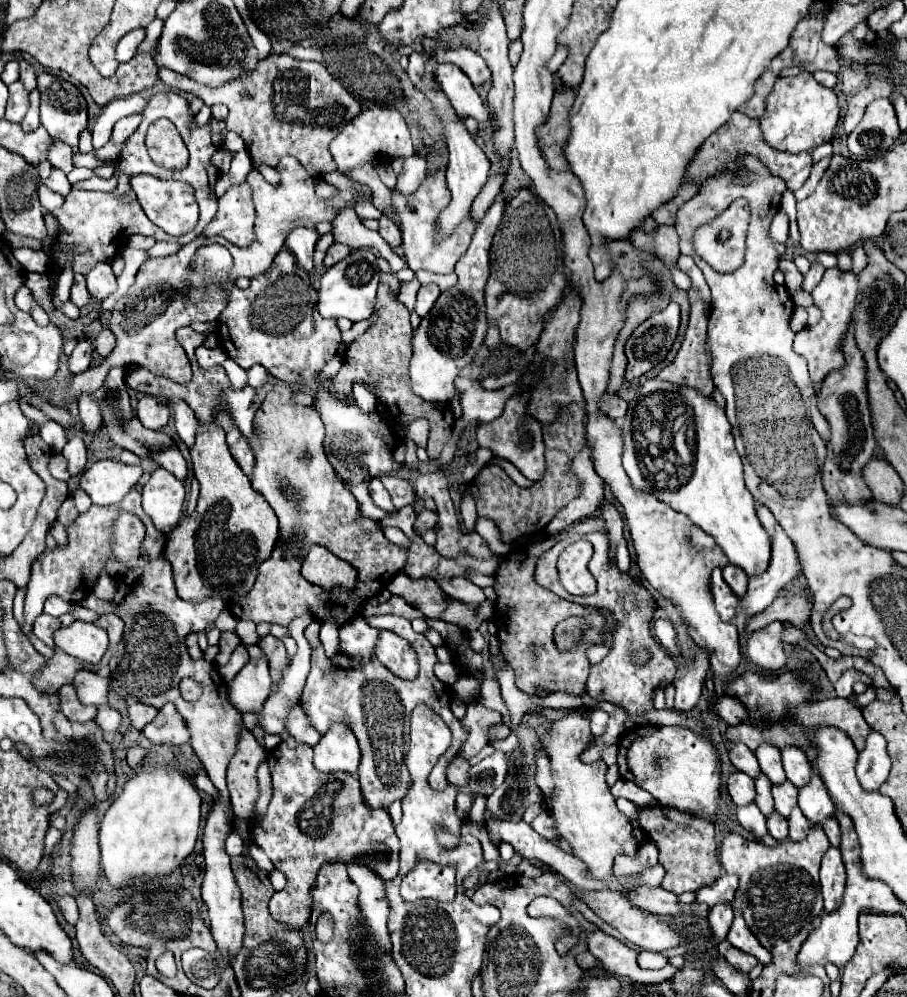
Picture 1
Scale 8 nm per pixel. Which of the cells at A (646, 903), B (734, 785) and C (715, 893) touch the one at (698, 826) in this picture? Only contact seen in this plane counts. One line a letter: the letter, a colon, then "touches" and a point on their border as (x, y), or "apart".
A: touches (668, 890)
B: apart
C: touches (709, 882)

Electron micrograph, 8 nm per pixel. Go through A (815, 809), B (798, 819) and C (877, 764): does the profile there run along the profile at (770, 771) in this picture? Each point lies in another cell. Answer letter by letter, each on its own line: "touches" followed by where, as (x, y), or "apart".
A: apart
B: apart
C: apart

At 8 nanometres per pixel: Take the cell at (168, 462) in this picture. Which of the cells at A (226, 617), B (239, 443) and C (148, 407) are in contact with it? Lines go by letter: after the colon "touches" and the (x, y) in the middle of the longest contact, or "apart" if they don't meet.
A: apart
B: apart
C: apart

